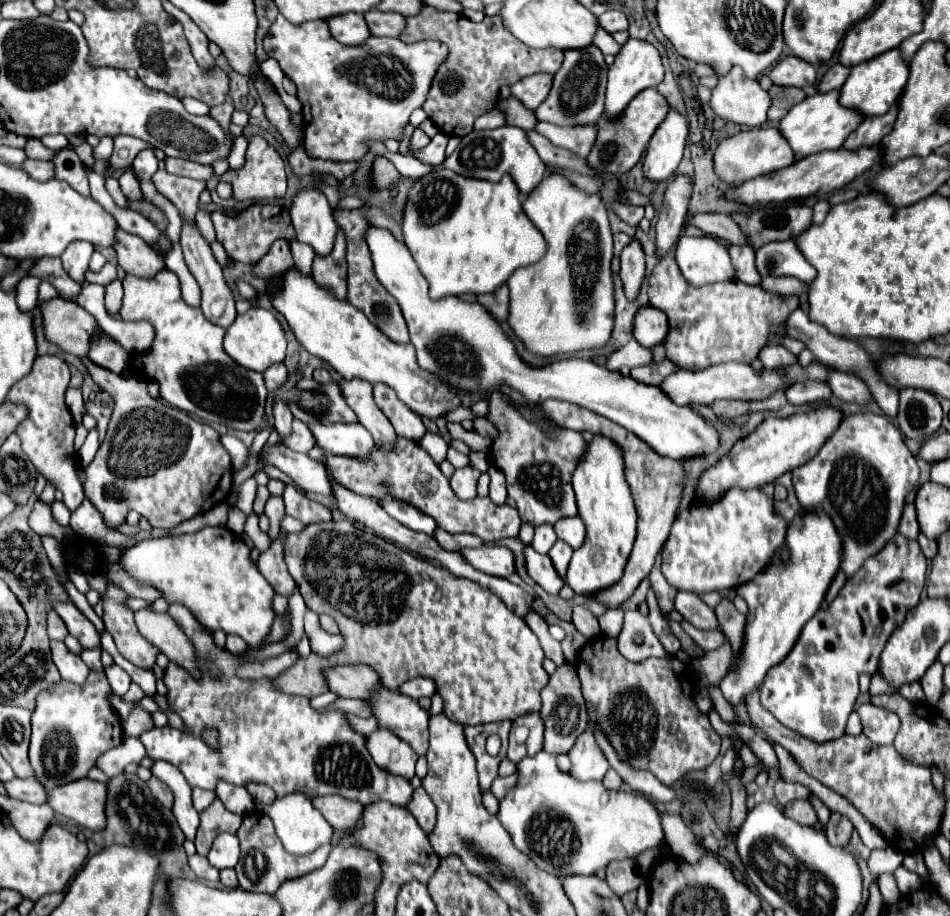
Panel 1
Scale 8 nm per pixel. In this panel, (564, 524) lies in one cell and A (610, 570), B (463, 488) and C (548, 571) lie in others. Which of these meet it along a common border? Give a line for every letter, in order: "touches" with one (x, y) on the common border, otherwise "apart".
A: touches (585, 531)
B: apart
C: apart

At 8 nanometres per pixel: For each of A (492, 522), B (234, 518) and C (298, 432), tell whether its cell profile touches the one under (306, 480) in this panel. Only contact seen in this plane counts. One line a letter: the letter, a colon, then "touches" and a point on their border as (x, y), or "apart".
A: touches (327, 470)
B: apart
C: touches (293, 450)

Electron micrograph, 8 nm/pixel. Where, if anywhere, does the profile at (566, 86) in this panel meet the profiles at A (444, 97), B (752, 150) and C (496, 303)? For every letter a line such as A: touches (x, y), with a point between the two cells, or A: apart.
A: touches (561, 63)
B: apart
C: apart

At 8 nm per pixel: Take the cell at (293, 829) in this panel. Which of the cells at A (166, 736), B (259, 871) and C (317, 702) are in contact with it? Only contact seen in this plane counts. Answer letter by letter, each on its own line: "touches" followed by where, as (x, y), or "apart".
A: touches (296, 791)
B: touches (280, 839)
C: apart

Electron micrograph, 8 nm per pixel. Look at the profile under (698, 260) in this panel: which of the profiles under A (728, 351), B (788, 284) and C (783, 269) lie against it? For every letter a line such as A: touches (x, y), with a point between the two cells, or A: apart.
A: touches (691, 283)
B: apart
C: apart

